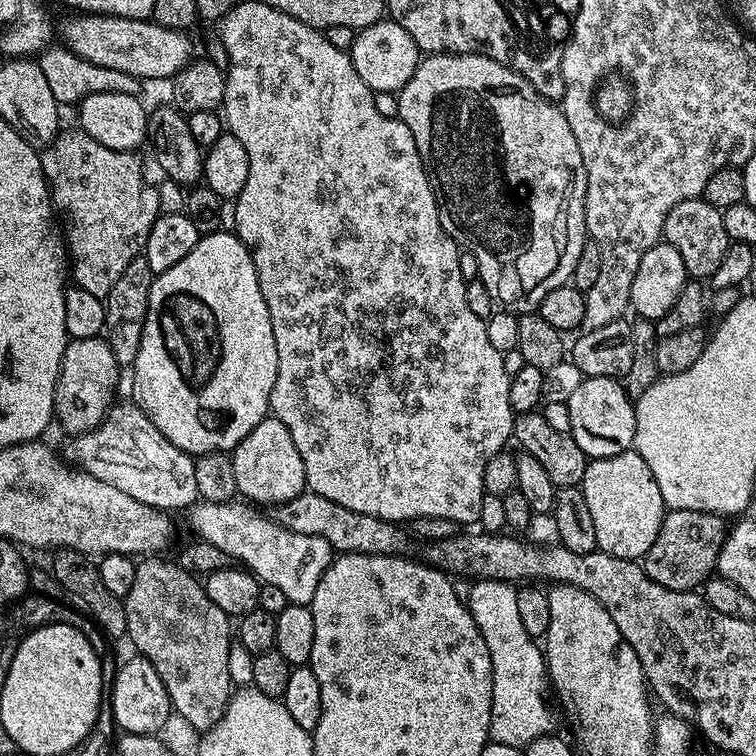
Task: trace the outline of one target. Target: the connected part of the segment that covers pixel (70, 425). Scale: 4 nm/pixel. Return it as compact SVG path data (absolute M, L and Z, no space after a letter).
M100 336L69 339L56 383L54 416L58 424L60 420L61 426L71 434L96 431L117 399L116 387L120 384L120 373L122 368L116 363L107 339Z

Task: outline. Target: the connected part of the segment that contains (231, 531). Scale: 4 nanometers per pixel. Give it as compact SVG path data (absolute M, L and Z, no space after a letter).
M231 500L225 504L197 503L191 509L192 528L209 544L209 549L232 556L257 580L279 586L289 604L311 605L322 574L331 566L334 553L326 538L294 534L277 524L271 515L263 516L251 503Z

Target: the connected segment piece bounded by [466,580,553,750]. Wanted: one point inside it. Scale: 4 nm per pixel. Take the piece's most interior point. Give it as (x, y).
(518, 715)

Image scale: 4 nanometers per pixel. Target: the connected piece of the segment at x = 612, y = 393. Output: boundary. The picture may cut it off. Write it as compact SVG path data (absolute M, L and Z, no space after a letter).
M589 376L574 390L574 395L566 405L568 411L567 431L572 433L574 442L584 451L585 456L593 460L610 458L614 454L629 451L636 442L636 406L633 397L629 396L623 383L619 379L594 378Z

